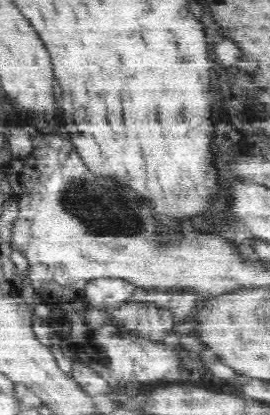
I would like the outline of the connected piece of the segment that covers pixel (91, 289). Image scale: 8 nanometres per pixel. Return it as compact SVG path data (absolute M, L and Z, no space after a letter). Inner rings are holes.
M96 277L85 284L83 301L101 309L119 306L125 304L133 288L128 281L119 278Z

